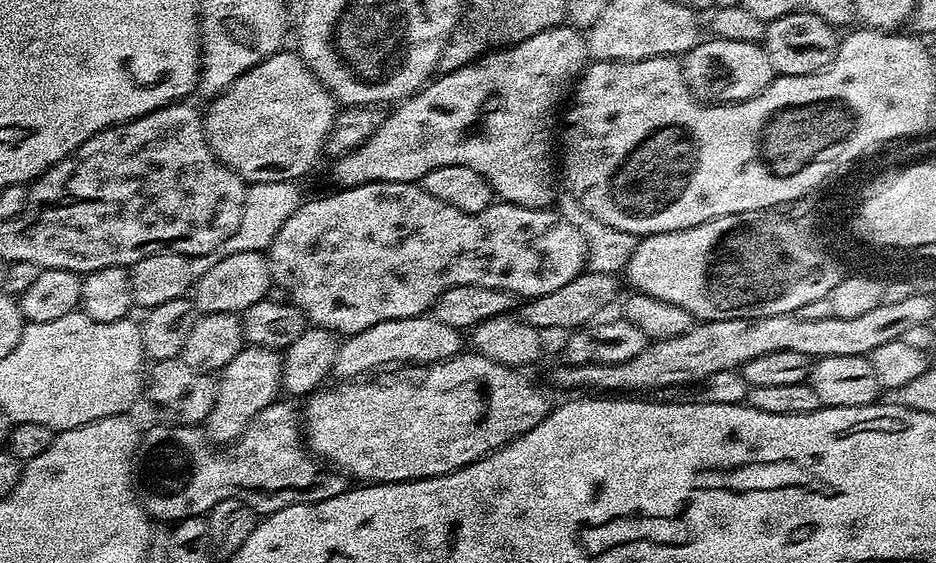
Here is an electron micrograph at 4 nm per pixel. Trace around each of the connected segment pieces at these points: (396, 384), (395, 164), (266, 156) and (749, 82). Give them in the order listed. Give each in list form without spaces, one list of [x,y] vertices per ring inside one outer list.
[[[475,350],[461,351],[460,355],[451,356],[448,360],[439,360],[436,364],[410,364],[401,367],[397,372],[400,373],[390,377],[385,384],[336,382],[333,388],[324,386],[309,395],[306,400],[308,405],[302,408],[302,432],[306,437],[308,451],[341,473],[347,474],[356,482],[399,484],[405,480],[425,480],[427,476],[441,476],[447,472],[464,468],[466,465],[473,464],[476,460],[487,456],[488,453],[496,451],[497,448],[504,447],[514,438],[534,430],[534,426],[538,426],[538,422],[542,422],[542,418],[546,418],[550,411],[550,403],[548,404],[547,398],[524,377],[523,371],[507,368],[498,362],[490,362],[490,358],[480,355]]]
[[[561,26],[546,30],[542,34],[534,34],[534,38],[526,38],[526,42],[518,42],[510,48],[501,48],[497,51],[489,52],[488,55],[475,60],[473,64],[462,66],[462,70],[454,70],[453,72],[437,75],[435,79],[425,84],[419,92],[415,92],[407,100],[397,103],[385,115],[382,126],[378,126],[378,130],[374,130],[374,134],[370,134],[370,138],[366,138],[366,142],[362,142],[362,146],[358,146],[358,150],[354,150],[345,156],[337,156],[331,161],[332,180],[336,183],[333,185],[337,189],[353,188],[356,184],[369,184],[375,180],[411,184],[423,181],[424,176],[430,174],[430,170],[434,170],[438,166],[470,166],[470,170],[478,170],[478,174],[482,174],[482,178],[486,178],[486,182],[490,182],[493,193],[501,201],[517,204],[518,206],[526,206],[527,208],[548,208],[551,205],[551,200],[552,203],[554,200],[554,192],[552,196],[552,164],[554,168],[554,129],[558,124],[556,107],[559,106],[560,99],[564,95],[564,99],[569,95],[570,89],[583,73],[588,59],[588,45],[585,37],[571,26]]]
[[[281,50],[275,52],[273,56],[268,56],[262,62],[258,62],[250,70],[246,70],[243,74],[230,85],[226,91],[221,92],[219,96],[211,101],[212,104],[206,108],[206,115],[204,116],[204,133],[208,139],[208,144],[212,148],[212,153],[215,154],[216,159],[221,160],[230,170],[237,172],[239,176],[245,180],[249,185],[256,183],[272,183],[287,181],[299,181],[299,176],[304,176],[316,164],[316,159],[321,159],[324,143],[328,137],[328,131],[333,126],[333,118],[335,118],[338,111],[336,101],[333,99],[331,92],[325,88],[320,79],[311,72],[308,65],[304,63],[299,54],[295,51],[287,52]]]
[[[704,38],[686,53],[682,63],[684,65],[684,80],[687,82],[689,90],[698,99],[709,104],[737,104],[746,98],[754,98],[754,94],[761,92],[774,78],[770,66],[770,54],[766,54],[763,43],[730,42],[729,40]]]

